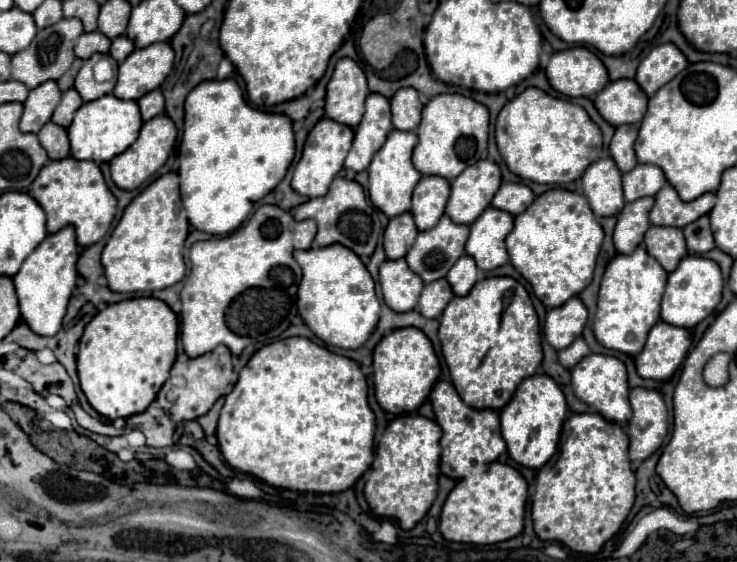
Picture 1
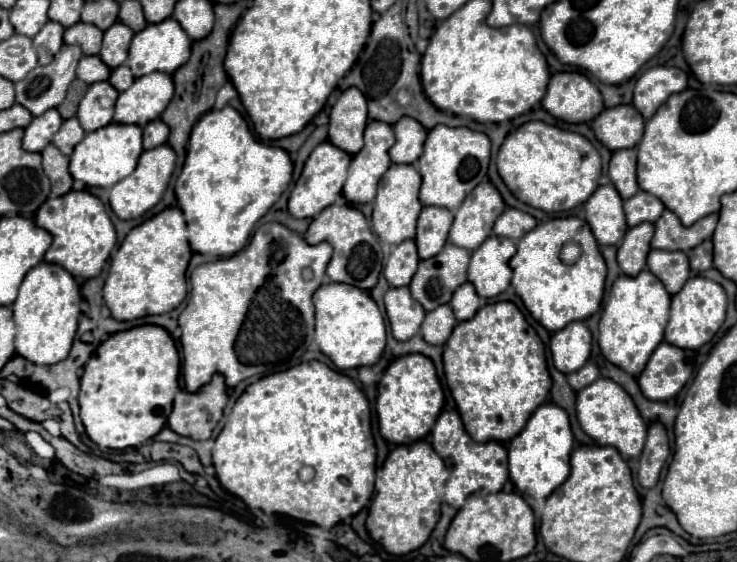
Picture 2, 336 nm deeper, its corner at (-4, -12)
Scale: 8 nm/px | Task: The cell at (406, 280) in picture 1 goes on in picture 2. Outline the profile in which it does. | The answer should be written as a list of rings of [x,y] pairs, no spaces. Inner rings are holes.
[[[407,286],[387,290],[385,310],[391,324],[391,332],[397,340],[409,340],[419,332],[425,308],[417,300],[413,300]]]

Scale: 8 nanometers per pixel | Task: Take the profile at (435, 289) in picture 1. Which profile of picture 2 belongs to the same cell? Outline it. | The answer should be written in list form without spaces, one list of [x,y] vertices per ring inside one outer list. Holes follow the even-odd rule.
[[[443,304],[431,312],[427,312],[423,324],[421,324],[421,336],[435,346],[443,346],[447,342],[447,336],[451,336],[451,330],[455,328],[457,318],[453,310]]]

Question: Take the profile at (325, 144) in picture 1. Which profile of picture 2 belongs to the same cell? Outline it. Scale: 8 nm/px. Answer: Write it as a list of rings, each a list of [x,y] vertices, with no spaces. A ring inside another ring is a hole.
[[[321,142],[307,158],[305,168],[301,172],[301,178],[297,180],[295,188],[291,190],[289,196],[289,212],[295,218],[313,218],[317,216],[323,208],[331,206],[337,196],[341,194],[343,182],[347,178],[347,168],[351,164],[351,156],[347,152],[343,152],[341,148],[335,148],[331,142]]]

